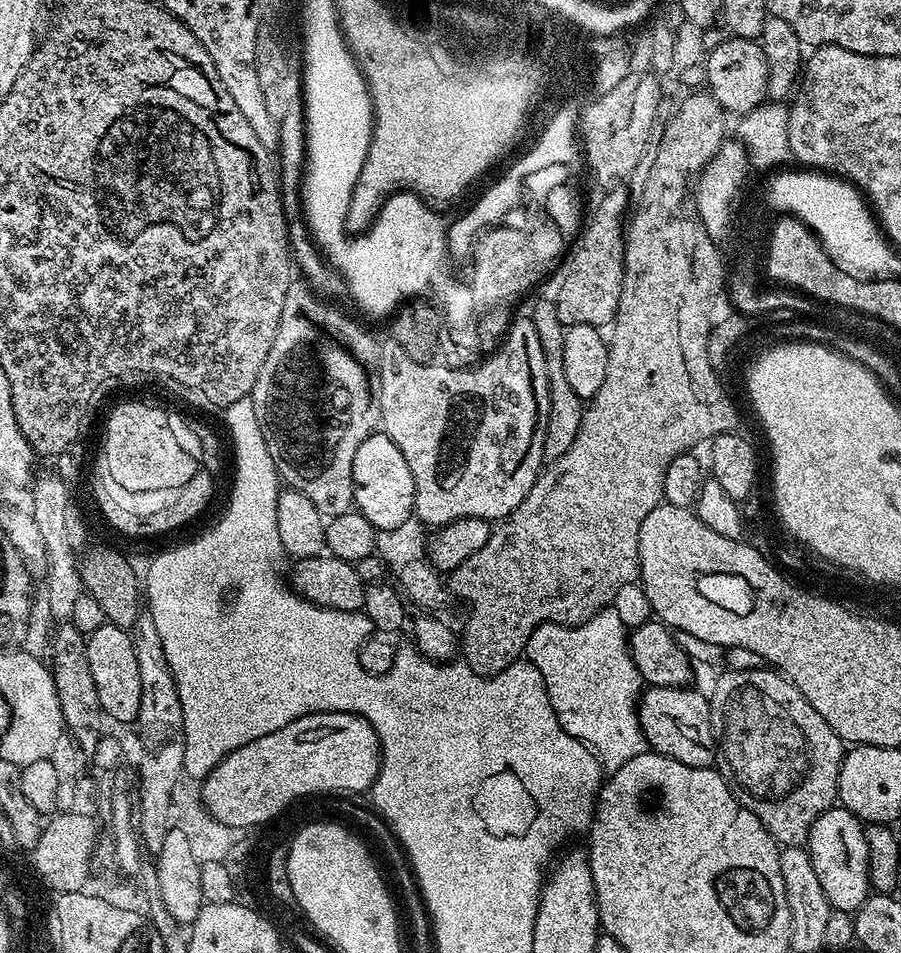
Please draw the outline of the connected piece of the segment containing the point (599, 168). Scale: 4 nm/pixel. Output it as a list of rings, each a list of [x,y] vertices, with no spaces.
[[[624,80],[609,92],[601,92],[589,108],[583,109],[579,119],[579,135],[582,137],[582,153],[587,171],[604,186],[612,186],[623,176],[635,170],[640,159],[649,151],[648,139],[652,136],[652,127],[656,124],[656,115],[660,112],[660,92],[658,82]]]

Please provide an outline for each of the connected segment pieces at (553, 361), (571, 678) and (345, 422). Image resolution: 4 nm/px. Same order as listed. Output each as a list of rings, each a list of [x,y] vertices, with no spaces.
[[[548,298],[548,300],[538,301],[530,312],[530,319],[534,322],[534,330],[538,333],[538,342],[542,346],[542,358],[546,358],[550,406],[548,407],[548,421],[544,431],[542,450],[545,461],[551,462],[562,458],[562,454],[566,454],[566,450],[570,450],[574,438],[578,438],[578,426],[582,426],[586,402],[581,396],[574,394],[574,389],[570,387],[570,382],[566,378],[566,366],[564,365],[566,326],[562,322],[562,318],[558,318],[555,299]]]
[[[612,606],[595,612],[583,624],[540,624],[530,634],[524,648],[524,656],[542,674],[546,682],[546,694],[550,694],[550,706],[566,730],[578,742],[582,742],[594,754],[605,773],[617,772],[630,758],[646,750],[644,731],[640,725],[638,701],[642,695],[642,679],[629,652],[629,629],[626,628]]]
[[[293,279],[290,290],[286,290],[286,302],[282,302],[282,318],[278,320],[278,334],[274,334],[274,342],[270,346],[270,354],[266,354],[266,362],[262,362],[262,370],[258,370],[258,378],[252,387],[250,397],[254,406],[254,414],[258,418],[258,426],[262,430],[262,438],[270,450],[270,458],[276,467],[276,475],[287,487],[294,488],[296,491],[306,494],[310,502],[320,511],[321,516],[331,518],[338,514],[346,514],[354,504],[354,454],[358,446],[373,432],[377,431],[380,418],[380,409],[374,399],[374,380],[368,377],[368,367],[373,367],[374,360],[368,357],[368,347],[372,340],[368,337],[368,332],[360,324],[355,324],[344,312],[339,312],[335,308],[335,303],[321,298],[308,287],[303,279]]]

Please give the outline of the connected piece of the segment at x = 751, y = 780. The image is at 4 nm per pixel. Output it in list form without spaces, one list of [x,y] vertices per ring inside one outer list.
[[[763,666],[754,670],[728,670],[724,674],[725,676],[717,678],[716,685],[713,686],[712,692],[710,691],[712,722],[713,725],[718,726],[718,771],[740,804],[749,808],[762,822],[762,826],[766,826],[766,830],[772,835],[772,839],[776,841],[777,845],[785,848],[799,848],[807,845],[808,835],[814,822],[827,808],[833,807],[837,803],[840,795],[840,767],[846,751],[845,741],[841,740],[838,734],[834,734],[834,730],[830,730],[826,718],[822,718],[822,714],[818,714],[818,710],[814,710],[814,706],[810,706],[810,702],[806,702],[806,698],[793,686],[792,681],[779,671]]]

